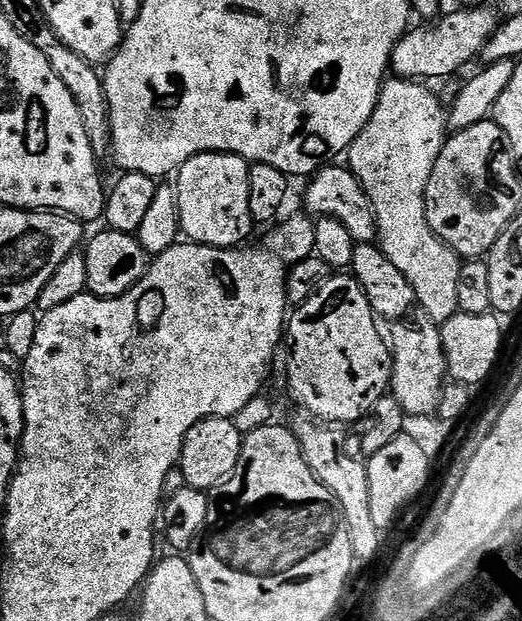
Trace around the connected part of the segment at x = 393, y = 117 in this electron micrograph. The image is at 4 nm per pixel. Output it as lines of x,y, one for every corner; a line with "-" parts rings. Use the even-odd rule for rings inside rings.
390,77
383,82
382,92
378,95
378,104
372,113
372,117
368,121
368,125
356,137
356,141
352,141
348,152
348,166
354,172
354,176
360,181
360,185
368,193
368,201
374,210
376,217
376,225
378,226
377,242
380,244
382,251
388,257
388,261
392,261
392,265
396,265
396,269
400,269
400,273
404,273
404,277
408,281
408,285
412,285
412,289
416,293
416,297
420,301
420,305
428,313
428,317
436,324
444,324
449,321
452,316
458,314
458,302
456,296
460,289
460,269
462,268
463,260
458,256
451,247
444,245
436,233
432,233
432,229
428,225
426,217
426,183
432,177
432,169
436,165
436,161
442,152
442,145
448,135
448,115
441,103
438,102
437,94
433,90
431,92
429,86
423,85
421,82
413,79
399,79

